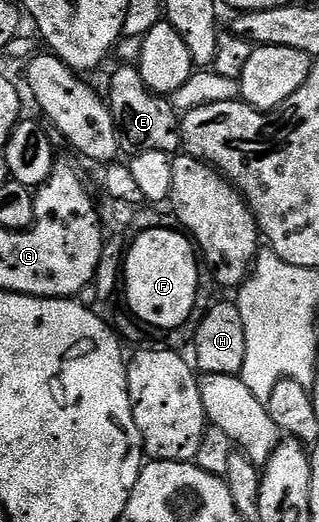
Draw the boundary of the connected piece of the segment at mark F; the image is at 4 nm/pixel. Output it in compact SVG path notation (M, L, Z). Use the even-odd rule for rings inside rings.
M148 227L137 232L127 246L123 256L122 293L128 300L127 312L136 321L149 330L167 331L186 324L197 308L201 262L197 246L183 232L158 228Z

